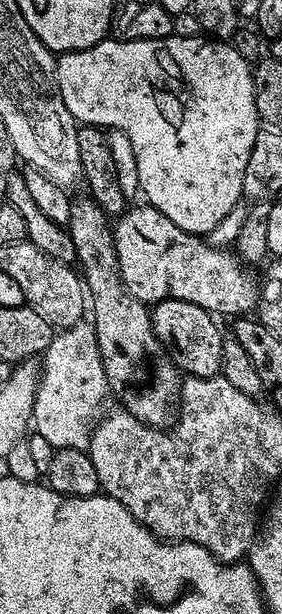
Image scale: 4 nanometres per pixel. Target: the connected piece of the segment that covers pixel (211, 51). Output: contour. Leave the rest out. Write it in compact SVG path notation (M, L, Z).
M167 36L164 40L117 40L104 38L91 48L76 52L62 53L55 62L55 77L59 83L59 93L69 110L69 114L80 125L98 126L104 130L116 128L129 138L133 146L133 158L137 158L137 174L142 195L147 195L146 203L157 209L165 218L172 220L181 230L196 234L206 234L229 214L229 210L240 207L243 200L243 179L249 154L253 154L253 142L257 138L261 121L255 101L255 78L252 65L232 45L210 38L198 36Z

